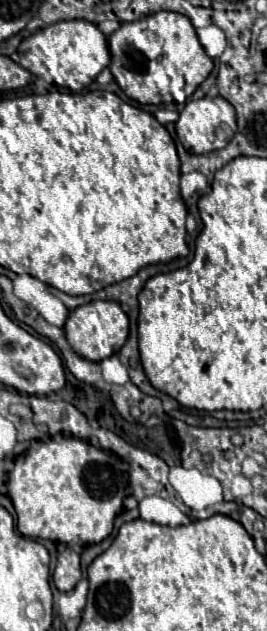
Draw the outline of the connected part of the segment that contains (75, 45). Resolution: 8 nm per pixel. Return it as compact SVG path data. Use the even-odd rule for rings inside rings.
M63 20L45 26L43 30L25 38L17 54L19 64L27 68L32 75L61 88L69 88L73 92L79 92L89 86L97 78L97 74L111 62L111 52L105 34L97 28L97 24L89 20Z

